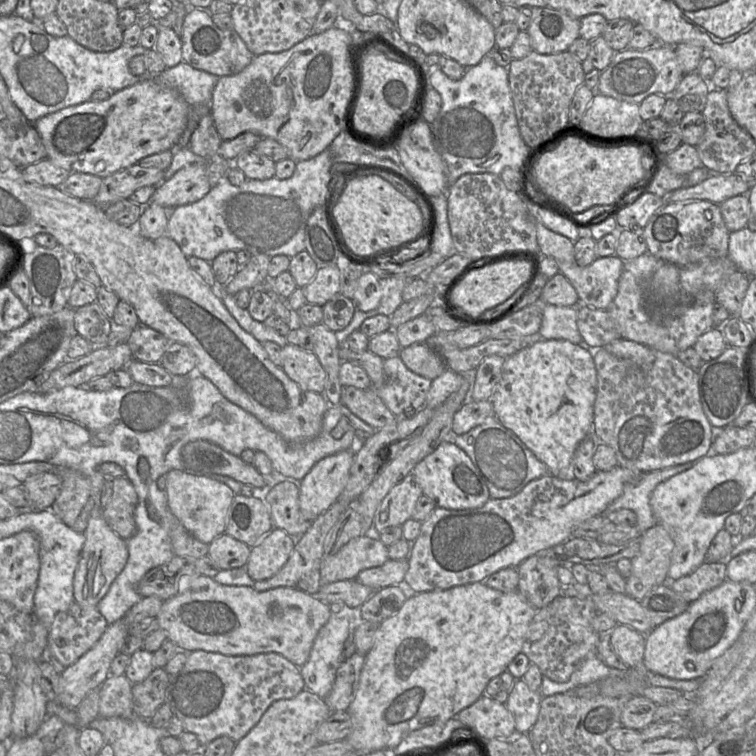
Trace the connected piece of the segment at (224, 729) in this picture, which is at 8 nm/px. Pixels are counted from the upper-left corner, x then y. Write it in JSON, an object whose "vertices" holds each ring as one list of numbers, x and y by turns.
{"vertices":[[196,650,188,652,187,661,181,671,170,675,165,703,169,705,173,715,182,722,184,731,195,734,204,747,220,736,228,736,238,742,259,722,273,702,291,699,304,689,305,683,300,667,277,653,227,656]]}

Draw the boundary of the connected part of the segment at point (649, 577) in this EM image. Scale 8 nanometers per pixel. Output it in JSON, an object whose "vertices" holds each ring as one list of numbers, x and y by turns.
{"vertices":[[655,524,640,536,640,551,631,560,632,569,626,581,625,594,641,601,651,590,667,579,674,542,665,527]]}

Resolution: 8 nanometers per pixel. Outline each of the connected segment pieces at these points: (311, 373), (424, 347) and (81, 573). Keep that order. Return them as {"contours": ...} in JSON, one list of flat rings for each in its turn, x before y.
{"contours":[[[292,344,282,347,282,369,303,390,324,394,326,372,313,351]],[[426,343,401,348,399,357,409,370,430,380,447,370,442,358]],[[102,510,93,513,85,531,85,543,73,580,74,600,82,607,96,607,108,592,110,585,124,569,128,560,126,540,116,534,102,516]]]}

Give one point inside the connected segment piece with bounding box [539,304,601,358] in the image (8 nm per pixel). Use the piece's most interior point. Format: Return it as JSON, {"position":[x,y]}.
{"position":[559,322]}

